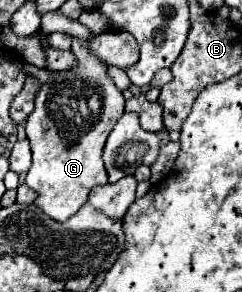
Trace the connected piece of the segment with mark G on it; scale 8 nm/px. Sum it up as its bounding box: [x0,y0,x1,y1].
[26,38,126,222]

